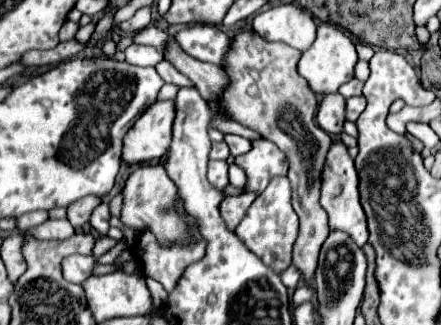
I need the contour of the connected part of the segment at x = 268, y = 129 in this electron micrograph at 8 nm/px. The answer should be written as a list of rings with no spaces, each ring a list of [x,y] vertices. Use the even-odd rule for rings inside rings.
[[[242,32],[232,40],[232,48],[226,56],[226,74],[230,78],[230,88],[222,94],[222,110],[228,112],[240,124],[260,132],[266,140],[272,140],[288,158],[290,170],[288,180],[292,184],[292,206],[300,218],[300,234],[294,242],[292,260],[294,266],[306,280],[306,286],[314,290],[312,304],[318,308],[316,288],[314,288],[314,268],[318,268],[318,254],[328,238],[330,226],[326,210],[320,206],[322,188],[322,168],[326,162],[326,152],[330,150],[332,138],[322,132],[316,124],[316,96],[308,88],[306,80],[298,74],[296,64],[300,52],[286,44],[266,42],[256,32]]]

